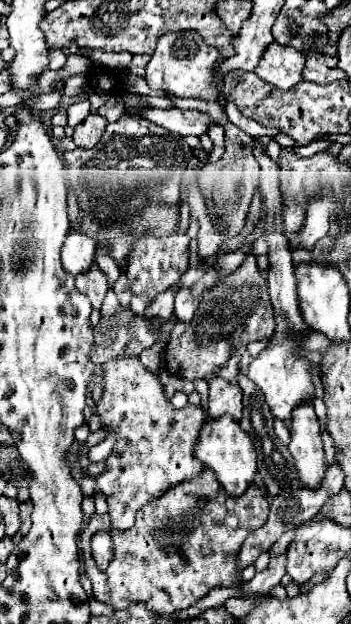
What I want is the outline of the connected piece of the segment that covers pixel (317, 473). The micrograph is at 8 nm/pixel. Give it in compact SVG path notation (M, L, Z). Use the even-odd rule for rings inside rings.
M300 404L296 412L292 412L290 426L290 454L294 458L294 468L298 472L300 482L304 486L318 490L320 482L326 474L326 454L320 440L320 424L314 414L312 404Z

